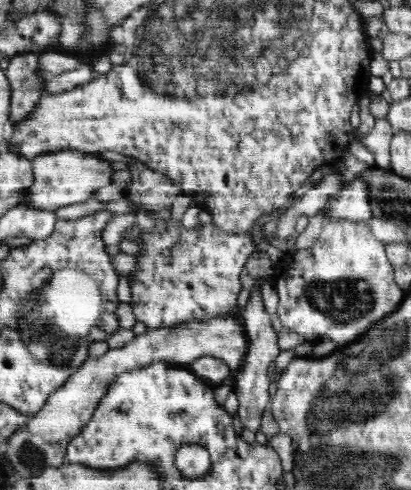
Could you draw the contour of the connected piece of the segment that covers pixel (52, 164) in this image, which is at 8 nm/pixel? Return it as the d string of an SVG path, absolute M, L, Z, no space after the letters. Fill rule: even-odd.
M75 150L46 153L33 158L31 163L34 182L25 189L27 197L24 198L23 204L36 210L49 210L50 212L93 198L93 192L103 186L108 186L115 172L119 171L108 161L94 157L92 152L76 152Z

